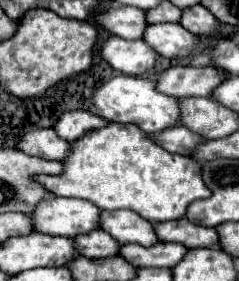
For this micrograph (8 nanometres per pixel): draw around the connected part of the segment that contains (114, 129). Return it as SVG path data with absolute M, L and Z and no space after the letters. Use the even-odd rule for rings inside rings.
M116 122L72 142L64 172L60 176L38 176L38 182L56 196L82 198L102 210L128 208L150 222L180 220L194 200L212 196L202 180L202 166L194 158L170 154L138 126Z

